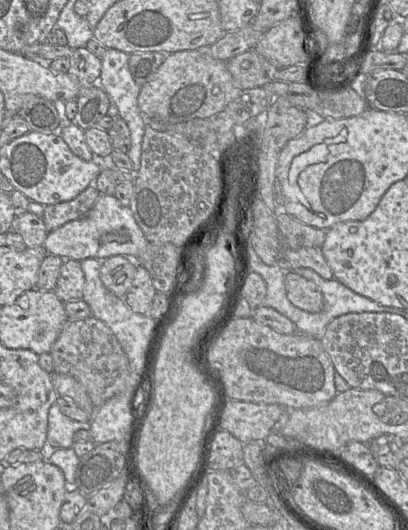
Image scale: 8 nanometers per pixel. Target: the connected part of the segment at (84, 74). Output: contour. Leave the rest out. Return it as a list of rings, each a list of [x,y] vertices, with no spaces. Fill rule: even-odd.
[[[86,46],[77,48],[69,58],[68,74],[76,77],[83,88],[98,85],[102,62],[99,57],[90,52]]]

